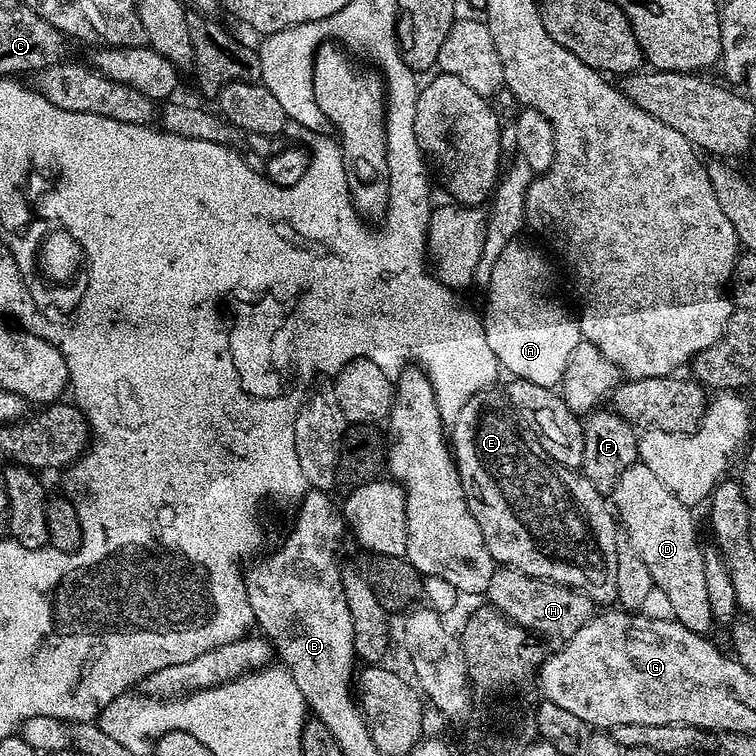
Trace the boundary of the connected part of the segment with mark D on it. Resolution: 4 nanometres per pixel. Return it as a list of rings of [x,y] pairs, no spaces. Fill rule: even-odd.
[[[639,462],[631,464],[616,480],[616,486],[610,492],[610,500],[623,531],[629,536],[631,551],[636,552],[642,562],[646,562],[646,570],[650,570],[653,585],[662,589],[666,598],[670,598],[673,617],[692,632],[711,633],[714,621],[710,614],[710,598],[706,596],[704,554],[702,544],[696,541],[696,524],[692,521],[693,509],[678,502],[678,498],[674,498],[674,494],[670,494],[666,486],[662,486],[661,480],[645,464]]]

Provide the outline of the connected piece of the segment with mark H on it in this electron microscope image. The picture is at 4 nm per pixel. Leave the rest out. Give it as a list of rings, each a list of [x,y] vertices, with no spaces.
[[[497,567],[490,578],[486,599],[491,607],[504,613],[509,620],[545,641],[569,640],[574,634],[578,634],[578,630],[582,630],[582,626],[586,626],[586,622],[594,615],[593,602],[586,594],[537,576],[531,576],[517,568]]]

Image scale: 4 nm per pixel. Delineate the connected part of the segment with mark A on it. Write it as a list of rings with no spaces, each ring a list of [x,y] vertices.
[[[513,242],[498,254],[498,262],[490,270],[490,282],[486,286],[488,297],[484,300],[482,323],[486,342],[490,342],[490,350],[494,350],[496,363],[509,373],[509,377],[538,382],[538,386],[555,389],[560,379],[566,374],[566,362],[570,362],[570,354],[574,346],[581,340],[579,323],[564,309],[562,301],[556,297],[556,284],[552,281],[552,268],[528,244]]]

